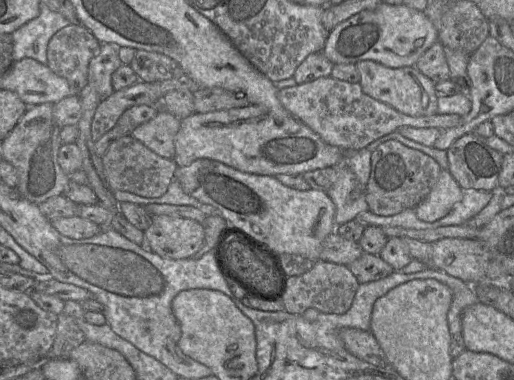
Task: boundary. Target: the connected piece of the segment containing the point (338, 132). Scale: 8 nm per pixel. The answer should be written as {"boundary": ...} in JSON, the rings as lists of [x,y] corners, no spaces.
{"boundary":[[[331,76],[278,90],[278,99],[290,115],[311,128],[325,143],[344,152],[364,149],[375,140],[404,126],[444,130],[457,126],[461,120],[461,116],[456,114],[412,117],[400,113],[365,94],[360,83],[350,83]]]}

